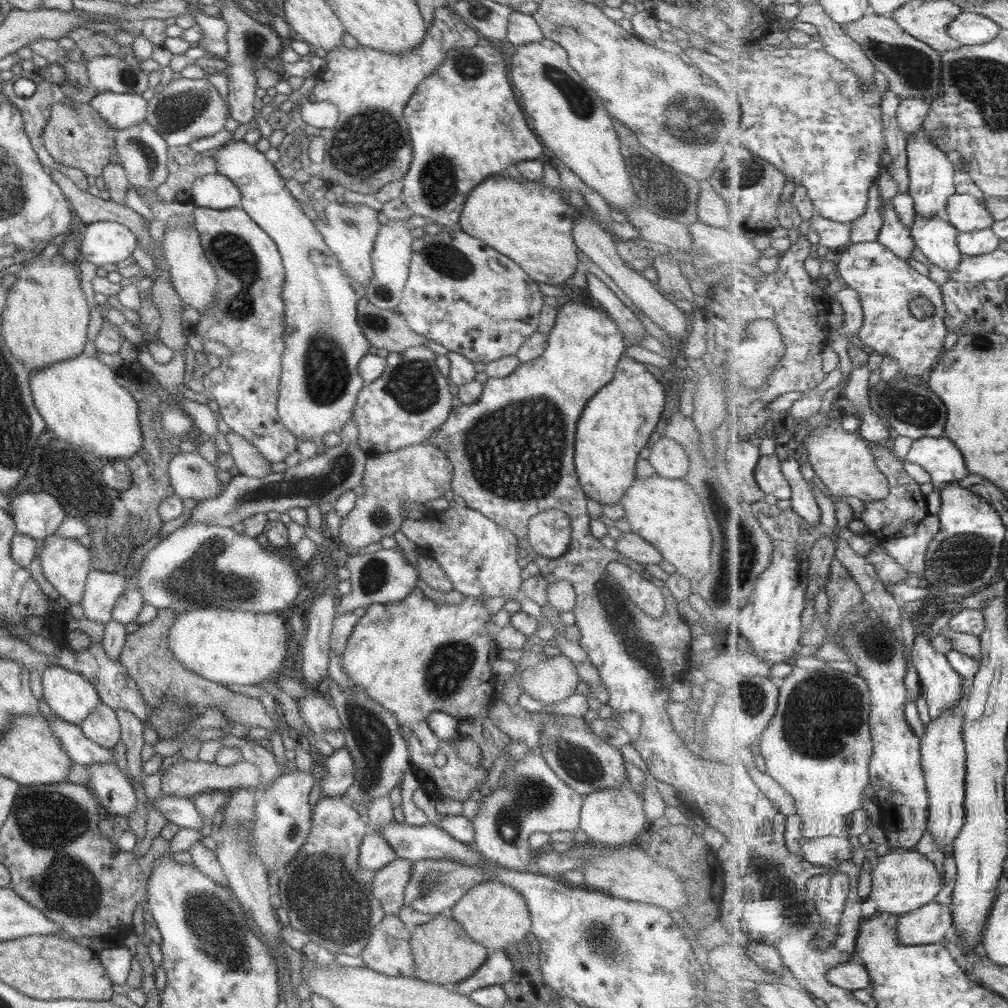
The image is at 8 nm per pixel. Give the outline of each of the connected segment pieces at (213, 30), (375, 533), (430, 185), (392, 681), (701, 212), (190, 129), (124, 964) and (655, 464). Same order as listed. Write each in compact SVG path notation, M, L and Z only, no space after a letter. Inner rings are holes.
M192 1L188 5L188 9L201 29L201 38L197 41L197 46L203 49L207 57L223 59L228 51L225 40L226 22L218 16L207 16L196 10L194 6L195 2Z
M427 441L393 452L367 453L360 480L364 491L356 497L351 511L341 519L335 544L341 544L346 552L353 552L381 540L383 536L392 535L405 518L403 503L424 503L441 498L443 492L450 489L451 477L452 466L445 453Z
M481 42L475 46L468 46L467 48L461 47L448 50L446 52L446 59L436 68L436 71L417 84L409 101L406 102L402 110L406 129L408 130L412 155L408 169L400 178L402 191L399 198L409 210L408 212L411 216L421 216L421 218L425 218L427 223L439 224L444 229L457 228L459 213L466 199L466 194L474 186L493 176L507 176L505 168L514 168L514 165L518 162L523 160L535 161L548 156L540 140L533 135L533 132L527 126L527 122L525 122L525 118L523 118L523 114L521 113L521 108L515 102L516 97L517 95L512 92L511 84L509 84L508 73L505 70L505 60L501 57L501 53L497 51L497 47L485 42Z
M415 586L403 599L389 604L370 604L366 613L357 619L347 637L340 663L348 677L359 690L373 702L383 707L397 723L405 741L410 766L416 780L427 795L436 799L449 799L463 803L471 792L483 791L485 778L511 739L502 733L487 717L486 706L494 694L497 678L491 672L491 663L498 661L499 649L487 634L485 623L491 614L483 607L485 597L465 597L455 604L435 603L427 599ZM443 712L457 721L456 738L470 738L479 747L479 763L475 767L457 757L456 746L437 738L427 724L427 715Z
M706 180L698 182L696 220L715 228L733 227L725 201Z
M209 78L171 79L147 101L146 120L169 147L185 146L192 140L211 136L223 129L223 123L229 117L228 106Z
M116 945L111 948L100 949L96 955L106 972L107 978L113 984L123 986L133 959L131 948Z
M659 438L653 443L646 460L655 474L666 479L681 478L689 466L689 459L683 447L667 438Z

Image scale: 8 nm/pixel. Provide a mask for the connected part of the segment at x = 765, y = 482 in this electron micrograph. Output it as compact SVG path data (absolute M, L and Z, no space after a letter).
M768 446L757 465L755 474L759 486L767 493L781 500L791 500L792 486L782 471L782 462L769 451Z

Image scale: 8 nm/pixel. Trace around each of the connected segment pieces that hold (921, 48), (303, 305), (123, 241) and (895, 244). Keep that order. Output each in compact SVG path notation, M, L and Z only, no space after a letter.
M873 11L855 22L842 24L842 27L855 42L861 44L867 56L872 60L872 63L884 74L890 84L889 88L893 92L902 96L903 99L922 98L930 103L938 99L938 94L943 88L943 79L941 79L941 76L943 76L942 53L931 48L931 46L925 44L922 40L915 38L912 34L905 32L904 28L892 16L886 17Z
M243 140L230 142L217 149L212 159L216 172L226 176L240 192L240 209L275 243L284 270L281 300L283 300L284 350L280 359L280 377L276 398L279 423L297 440L313 440L333 432L338 434L352 414L356 396L363 385L356 371L357 364L367 355L370 345L359 330L355 306L359 301L347 276L339 268L315 225L305 216L299 203L287 190L285 181L267 161L262 152Z
M86 223L84 233L80 237L76 263L82 258L87 258L96 267L115 264L131 256L135 247L135 235L122 224Z
M892 199L884 204L882 215L884 225L879 233L878 241L887 245L897 256L903 259L909 258L916 242L913 240L911 231L895 210Z

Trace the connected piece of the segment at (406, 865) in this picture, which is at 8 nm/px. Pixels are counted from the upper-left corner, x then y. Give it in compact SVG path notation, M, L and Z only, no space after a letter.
M396 858L375 871L372 878L372 895L377 898L384 915L397 915L402 905L403 893L410 879L412 862Z

